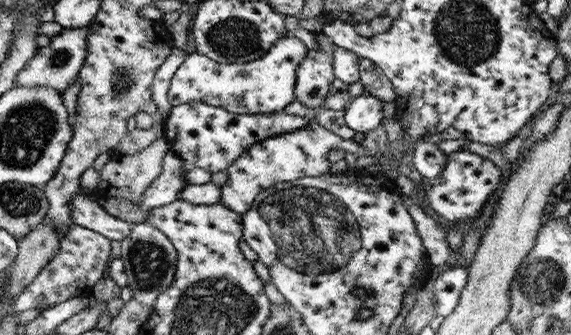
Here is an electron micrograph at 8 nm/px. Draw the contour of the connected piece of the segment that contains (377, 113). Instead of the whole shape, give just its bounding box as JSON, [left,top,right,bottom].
[344,95,383,133]

